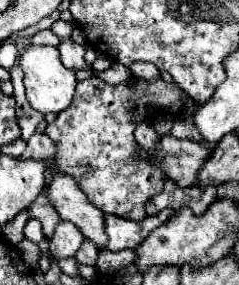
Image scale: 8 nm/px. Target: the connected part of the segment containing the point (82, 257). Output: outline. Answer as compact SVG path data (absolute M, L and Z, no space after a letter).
M84 238L82 246L80 246L78 254L76 254L76 260L78 260L80 264L96 266L96 262L98 262L98 252L100 252L100 250L96 250L96 246L94 246L88 238Z

